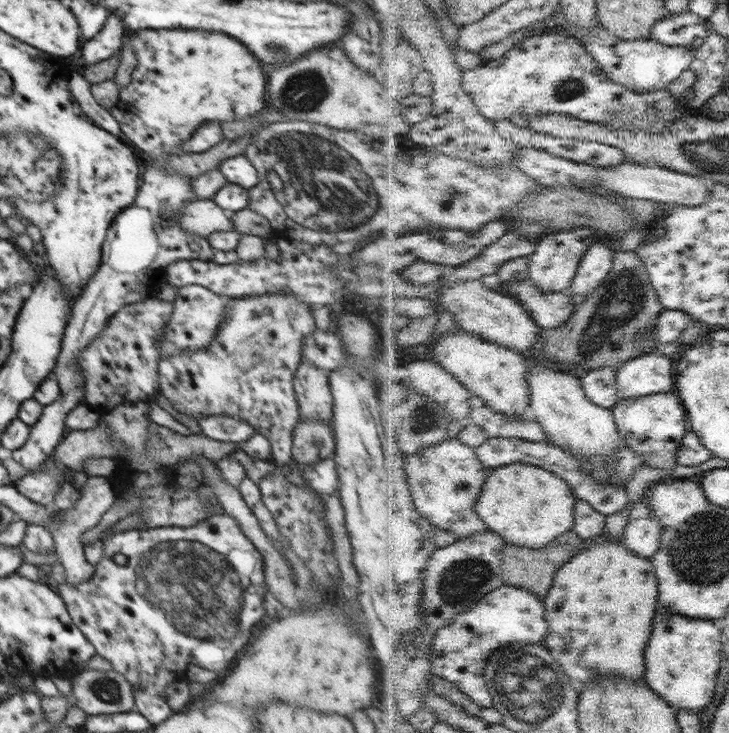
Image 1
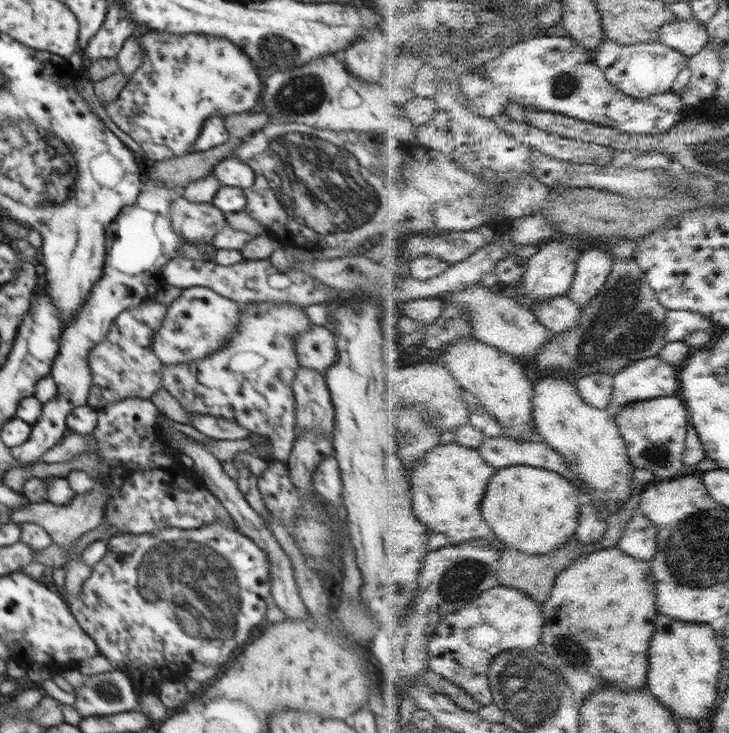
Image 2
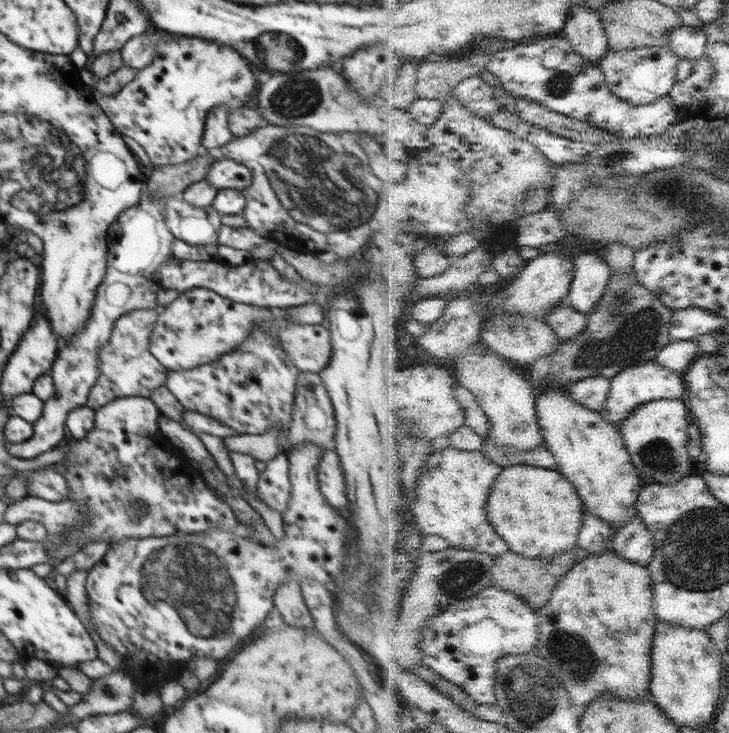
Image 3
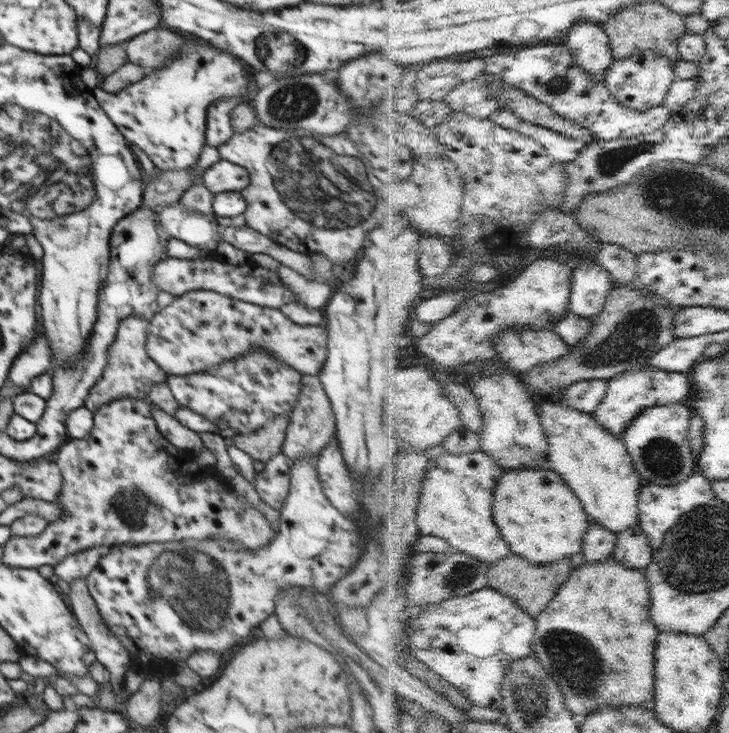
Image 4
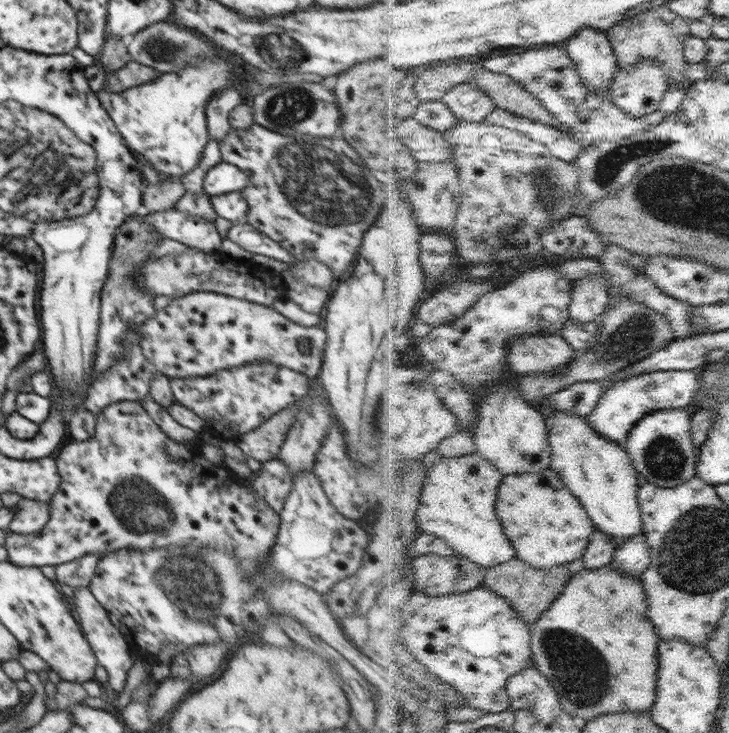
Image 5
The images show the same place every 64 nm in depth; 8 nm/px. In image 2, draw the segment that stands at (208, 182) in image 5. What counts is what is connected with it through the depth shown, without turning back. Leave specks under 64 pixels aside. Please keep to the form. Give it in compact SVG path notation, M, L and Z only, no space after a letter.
M236 157L221 160L209 171L219 180L221 186L236 186L245 189L255 183L253 168Z

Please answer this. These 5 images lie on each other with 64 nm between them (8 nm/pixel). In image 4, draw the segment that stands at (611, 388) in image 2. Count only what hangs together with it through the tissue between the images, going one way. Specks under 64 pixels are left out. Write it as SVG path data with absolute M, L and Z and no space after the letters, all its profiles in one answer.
M590 378L569 386L561 398L567 400L567 403L574 408L595 413L606 398L608 391L608 379Z

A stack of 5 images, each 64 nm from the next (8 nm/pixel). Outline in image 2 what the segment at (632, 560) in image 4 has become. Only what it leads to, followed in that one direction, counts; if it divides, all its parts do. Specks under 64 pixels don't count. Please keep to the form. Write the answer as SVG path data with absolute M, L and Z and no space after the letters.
M642 508L625 528L624 536L617 544L626 554L653 563L659 550L658 525L646 516Z

